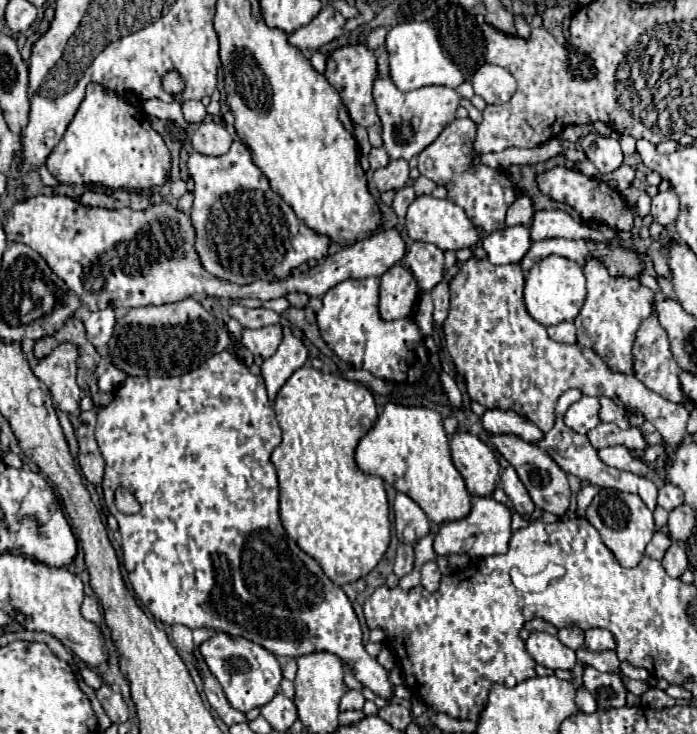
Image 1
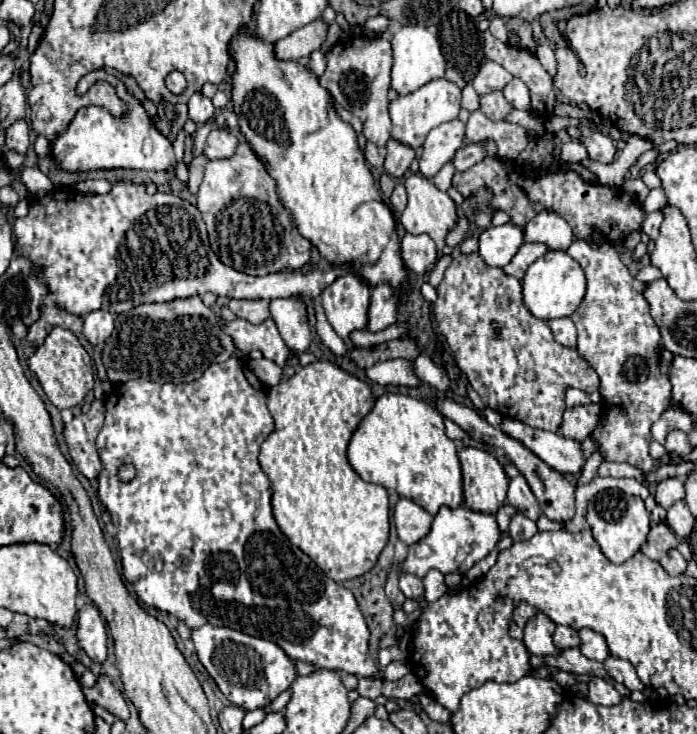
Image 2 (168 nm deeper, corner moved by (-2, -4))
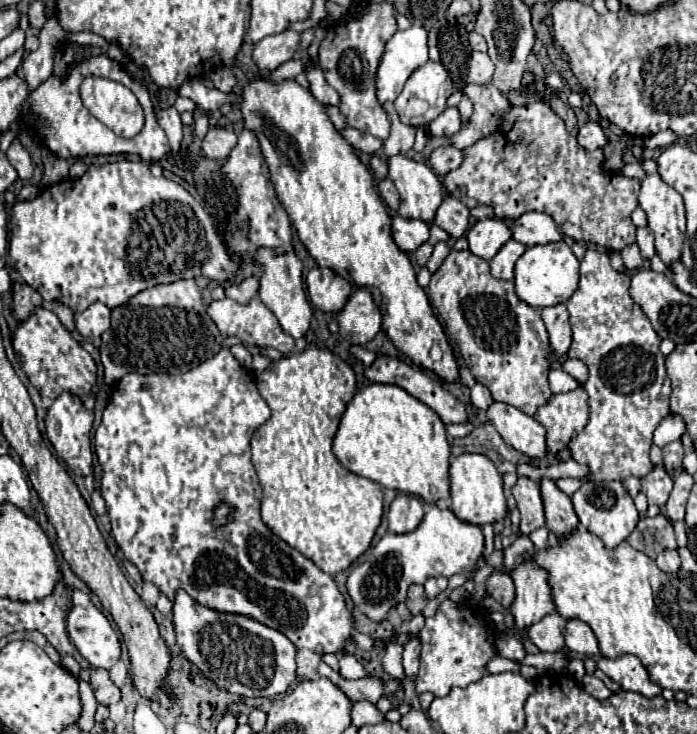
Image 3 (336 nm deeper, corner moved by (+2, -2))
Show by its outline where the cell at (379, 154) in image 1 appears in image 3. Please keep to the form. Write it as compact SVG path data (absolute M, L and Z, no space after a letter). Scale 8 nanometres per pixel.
M346 126L346 128L338 130L338 132L344 136L344 140L346 140L352 148L362 150L362 152L366 152L366 154L376 154L376 152L382 148L382 142L380 142L376 136L368 134L368 132L362 132L362 130L356 130L356 128L350 128L350 126Z

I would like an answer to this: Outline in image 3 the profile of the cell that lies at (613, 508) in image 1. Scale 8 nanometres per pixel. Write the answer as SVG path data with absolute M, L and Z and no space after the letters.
M586 480L586 482L582 482L580 490L576 490L572 494L572 504L580 518L580 524L584 528L588 528L592 534L596 534L604 542L606 548L614 548L620 542L624 542L638 522L638 510L634 506L634 500L630 498L630 494L624 490L622 482L614 482L614 480L590 482L590 480Z

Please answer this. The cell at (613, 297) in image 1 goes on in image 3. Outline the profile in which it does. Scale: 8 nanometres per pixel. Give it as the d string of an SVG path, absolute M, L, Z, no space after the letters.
M588 248L586 256L580 262L578 290L566 302L572 326L572 346L566 356L580 358L590 370L588 380L582 384L588 394L590 420L584 430L570 440L568 448L578 464L590 468L590 474L586 476L588 480L624 480L628 476L646 476L652 470L652 462L648 458L648 450L652 446L652 432L670 414L668 398L672 388L666 374L664 356L658 348L660 336L654 332L642 308L630 298L628 288L630 276L616 272L610 266L610 258L606 252Z

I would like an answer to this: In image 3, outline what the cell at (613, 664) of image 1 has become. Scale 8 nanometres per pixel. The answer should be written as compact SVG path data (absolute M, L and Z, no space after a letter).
M620 656L620 658L600 658L598 668L612 678L622 690L632 690L632 692L640 692L644 696L658 696L662 692L662 688L658 684L654 684L650 680L648 670L642 666L642 662L632 656Z

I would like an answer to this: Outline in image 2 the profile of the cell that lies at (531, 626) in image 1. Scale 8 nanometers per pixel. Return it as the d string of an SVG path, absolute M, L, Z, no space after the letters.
M520 604L520 606L514 610L512 620L514 620L520 628L524 628L524 626L534 618L534 616L536 616L536 610L530 608L530 604Z

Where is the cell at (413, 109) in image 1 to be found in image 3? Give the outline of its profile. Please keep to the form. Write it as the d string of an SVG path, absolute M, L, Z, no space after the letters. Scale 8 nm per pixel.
M428 60L416 68L394 106L402 122L426 126L446 108L448 96L454 92L452 80L440 62Z

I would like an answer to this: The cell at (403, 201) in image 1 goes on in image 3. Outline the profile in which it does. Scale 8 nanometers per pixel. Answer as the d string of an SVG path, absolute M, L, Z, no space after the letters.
M384 178L384 180L378 184L378 190L380 190L382 200L388 204L388 208L390 208L392 212L396 212L396 210L398 210L398 204L400 204L400 198L398 198L398 190L396 190L396 186L392 184L392 180L390 180L390 178Z

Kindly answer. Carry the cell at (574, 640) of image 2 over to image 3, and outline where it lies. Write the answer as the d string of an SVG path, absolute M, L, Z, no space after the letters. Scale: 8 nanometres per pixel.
M554 611L536 624L526 628L526 636L542 650L542 652L558 652L564 648L564 629L566 620Z

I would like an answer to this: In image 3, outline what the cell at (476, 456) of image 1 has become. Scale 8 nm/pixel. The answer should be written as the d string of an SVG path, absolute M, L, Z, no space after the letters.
M462 454L450 464L450 510L468 524L486 526L502 522L506 516L506 498L502 490L502 476L494 468L492 460L482 454Z

